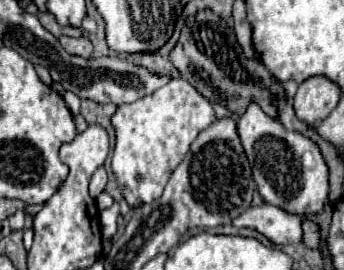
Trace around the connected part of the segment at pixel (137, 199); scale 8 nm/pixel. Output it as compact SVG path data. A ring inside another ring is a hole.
M172 77L164 87L130 105L120 105L112 115L116 145L112 171L130 207L140 207L158 199L180 159L188 153L192 139L216 121L214 107L184 77Z

